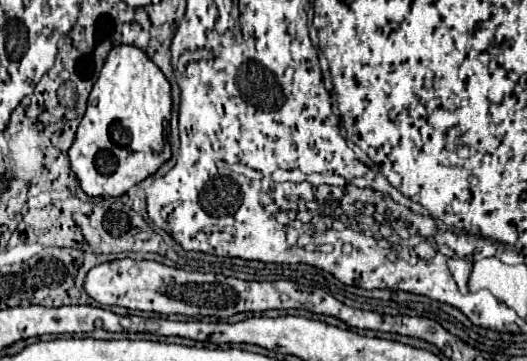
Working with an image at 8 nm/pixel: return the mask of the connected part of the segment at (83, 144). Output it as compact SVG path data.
M117 45L111 49L97 83L87 101L87 111L79 123L77 137L69 149L71 169L79 179L81 189L91 197L119 197L135 183L153 175L171 157L167 141L167 123L171 119L171 85L163 71L135 45Z

